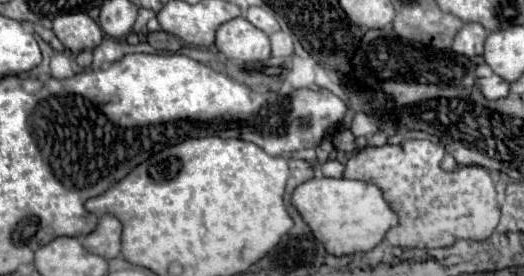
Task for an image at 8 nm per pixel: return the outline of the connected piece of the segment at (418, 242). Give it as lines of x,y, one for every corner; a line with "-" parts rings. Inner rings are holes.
406,140
400,146
366,146
346,162
344,178
364,180
382,190
384,200
398,216
398,228
390,228
386,242
400,248
446,248
456,240
486,240
500,220
496,188
480,166
462,166
454,174
440,168
444,148
428,140

